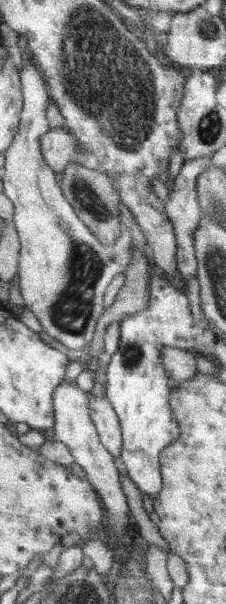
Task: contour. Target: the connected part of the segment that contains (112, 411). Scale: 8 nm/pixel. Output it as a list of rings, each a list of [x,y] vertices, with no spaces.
[[[87,392],[90,398],[90,409],[100,430],[101,440],[118,462],[121,461],[124,445],[124,428],[114,404],[107,398],[99,398]]]

